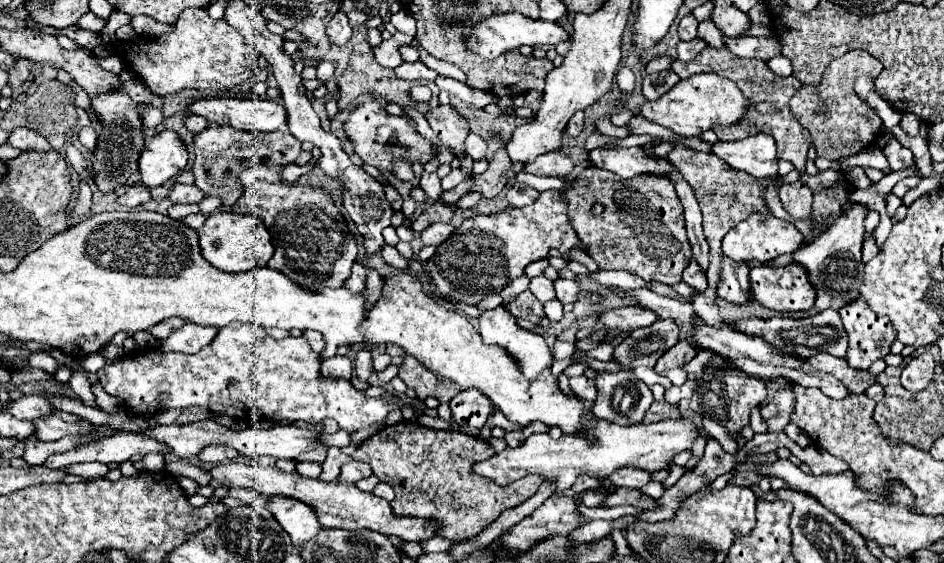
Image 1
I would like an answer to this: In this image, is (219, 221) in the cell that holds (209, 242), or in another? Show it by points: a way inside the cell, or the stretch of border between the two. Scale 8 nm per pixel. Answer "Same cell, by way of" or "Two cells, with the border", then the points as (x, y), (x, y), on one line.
Same cell, by way of (223, 228)

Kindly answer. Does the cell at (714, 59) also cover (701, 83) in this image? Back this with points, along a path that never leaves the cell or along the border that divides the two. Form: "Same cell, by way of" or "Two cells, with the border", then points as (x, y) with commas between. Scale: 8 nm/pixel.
Two cells, with the border (690, 76), (702, 72), (718, 74), (718, 76), (733, 80), (742, 92)

